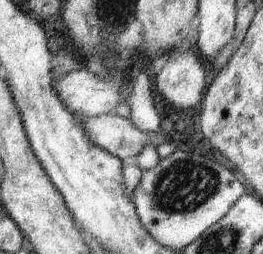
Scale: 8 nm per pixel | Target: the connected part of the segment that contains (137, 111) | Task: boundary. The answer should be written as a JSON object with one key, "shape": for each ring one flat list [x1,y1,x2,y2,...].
{"shape":[[141,69,135,79,137,81,135,81,131,96,128,98,131,114,129,119,143,133,159,133,161,132,159,115,151,101,151,77,147,75,145,69]]}

